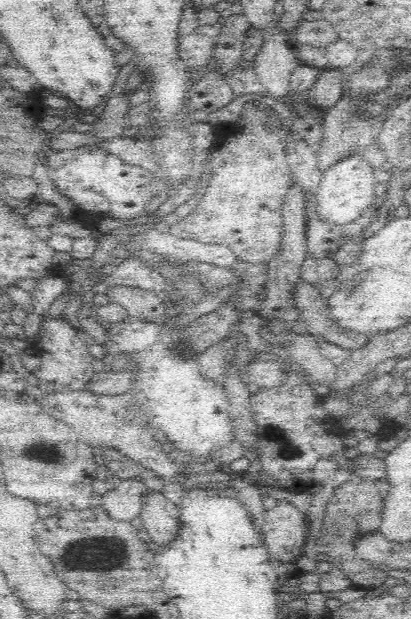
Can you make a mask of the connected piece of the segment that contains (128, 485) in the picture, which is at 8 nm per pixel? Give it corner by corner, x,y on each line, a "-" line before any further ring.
137,479
122,480
103,495
104,511
118,522
131,522
142,510
142,494
146,486

